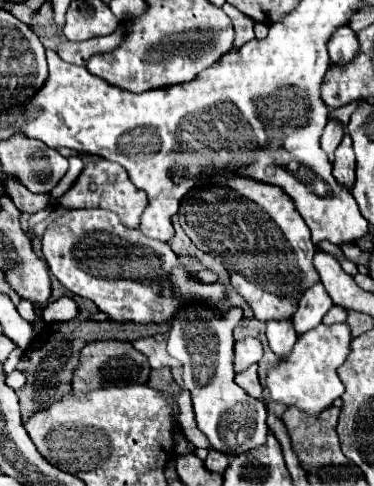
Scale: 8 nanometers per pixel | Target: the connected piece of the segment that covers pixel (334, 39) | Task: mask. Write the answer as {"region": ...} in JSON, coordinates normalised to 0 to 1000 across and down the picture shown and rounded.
{"region":[[[904,56],[877,80],[882,126],[898,134],[914,134],[930,121],[941,121],[952,105],[957,105],[957,84],[952,84],[952,68],[936,56]]]}

